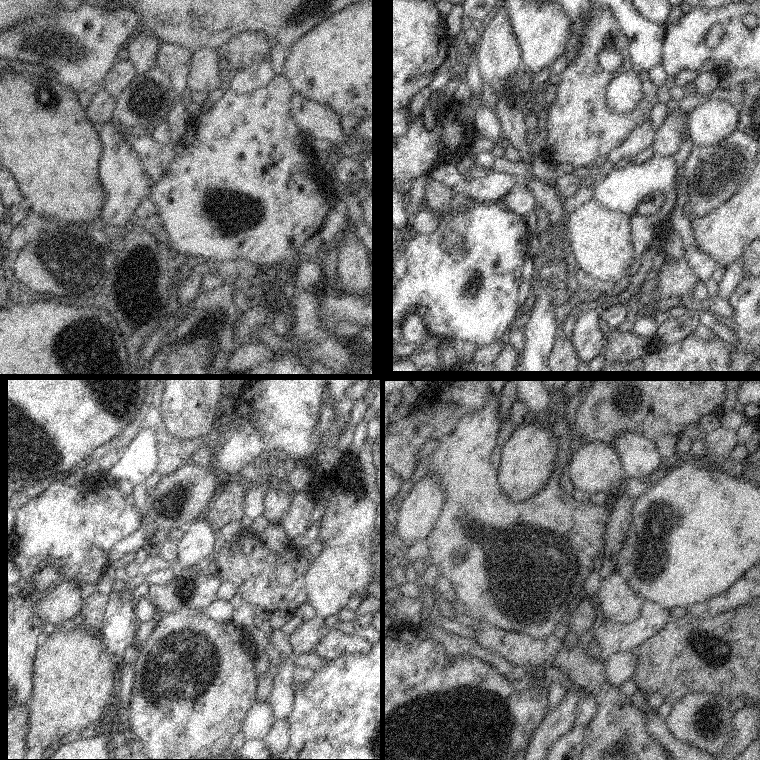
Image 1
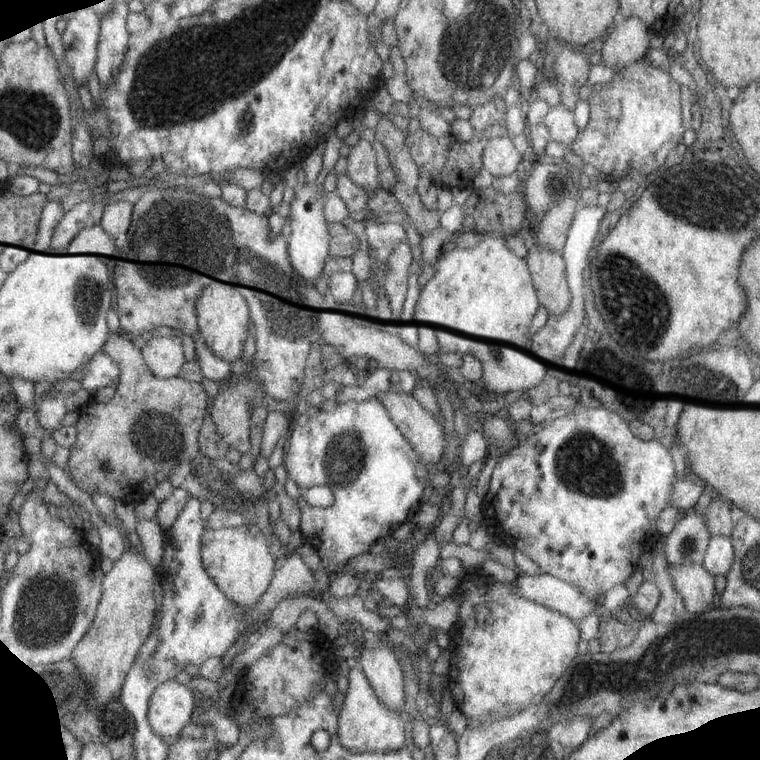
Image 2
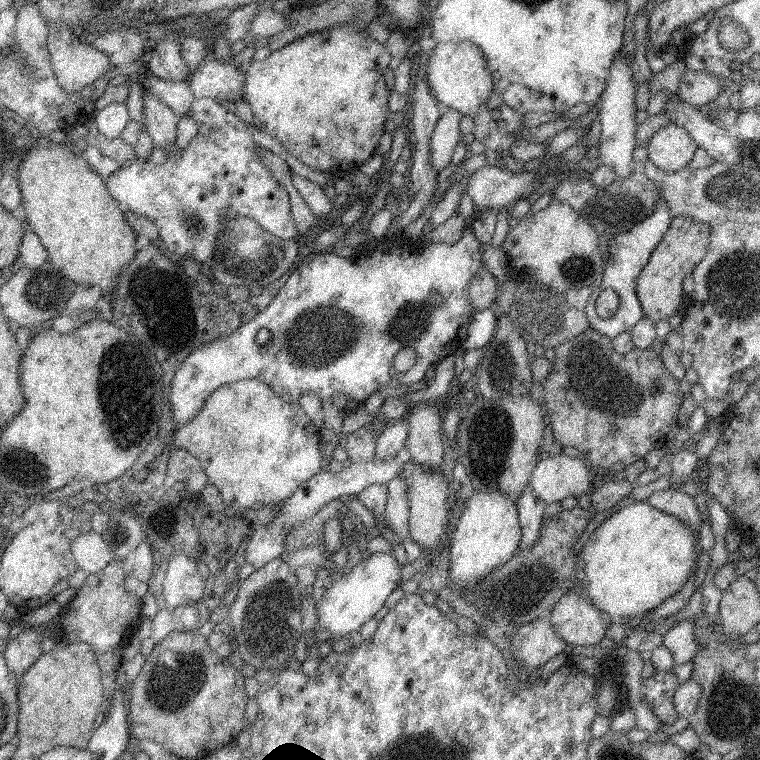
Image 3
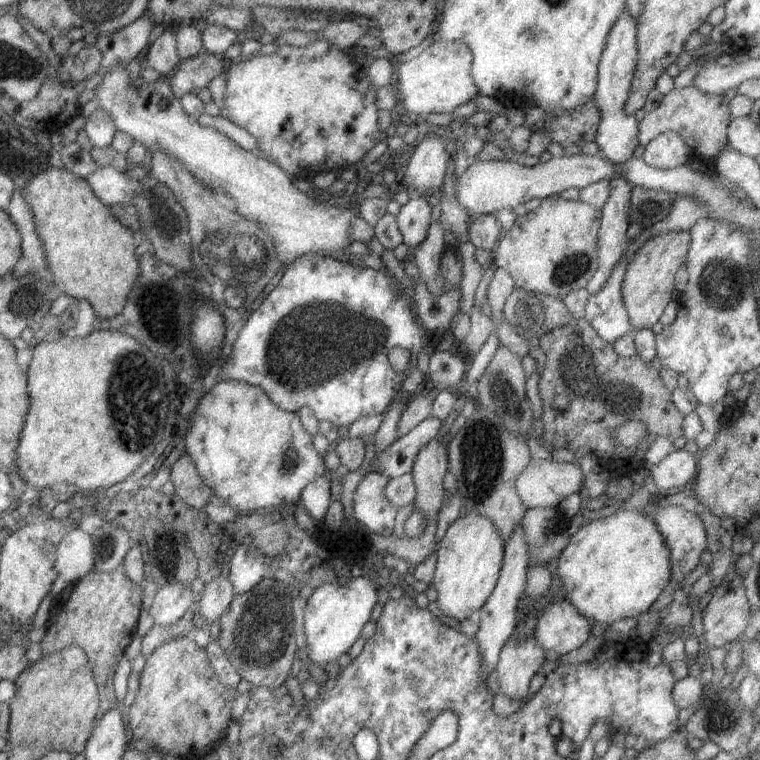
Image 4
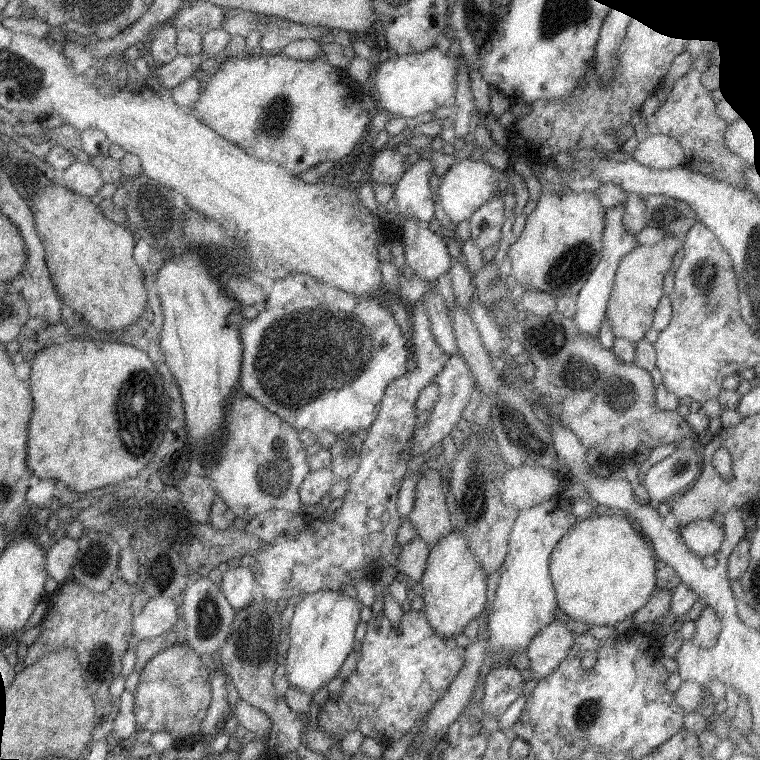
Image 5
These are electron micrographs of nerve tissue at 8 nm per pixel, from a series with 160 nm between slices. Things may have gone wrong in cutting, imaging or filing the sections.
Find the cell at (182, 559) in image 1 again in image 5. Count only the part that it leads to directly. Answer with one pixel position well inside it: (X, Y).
(158, 616)

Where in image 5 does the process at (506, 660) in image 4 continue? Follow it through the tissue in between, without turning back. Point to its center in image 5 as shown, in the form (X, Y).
(504, 683)

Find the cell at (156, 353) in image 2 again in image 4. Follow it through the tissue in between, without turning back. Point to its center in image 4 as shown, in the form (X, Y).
(543, 483)

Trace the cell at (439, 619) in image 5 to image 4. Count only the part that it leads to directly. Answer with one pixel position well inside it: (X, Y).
(470, 556)

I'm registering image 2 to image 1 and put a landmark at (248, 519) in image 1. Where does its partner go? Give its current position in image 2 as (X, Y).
(462, 213)

